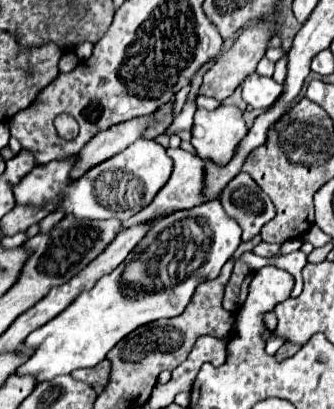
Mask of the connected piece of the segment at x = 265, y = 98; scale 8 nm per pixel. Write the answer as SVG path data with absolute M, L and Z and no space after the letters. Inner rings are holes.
M250 74L242 84L242 98L252 108L270 108L282 94L282 84L274 82L274 78Z

